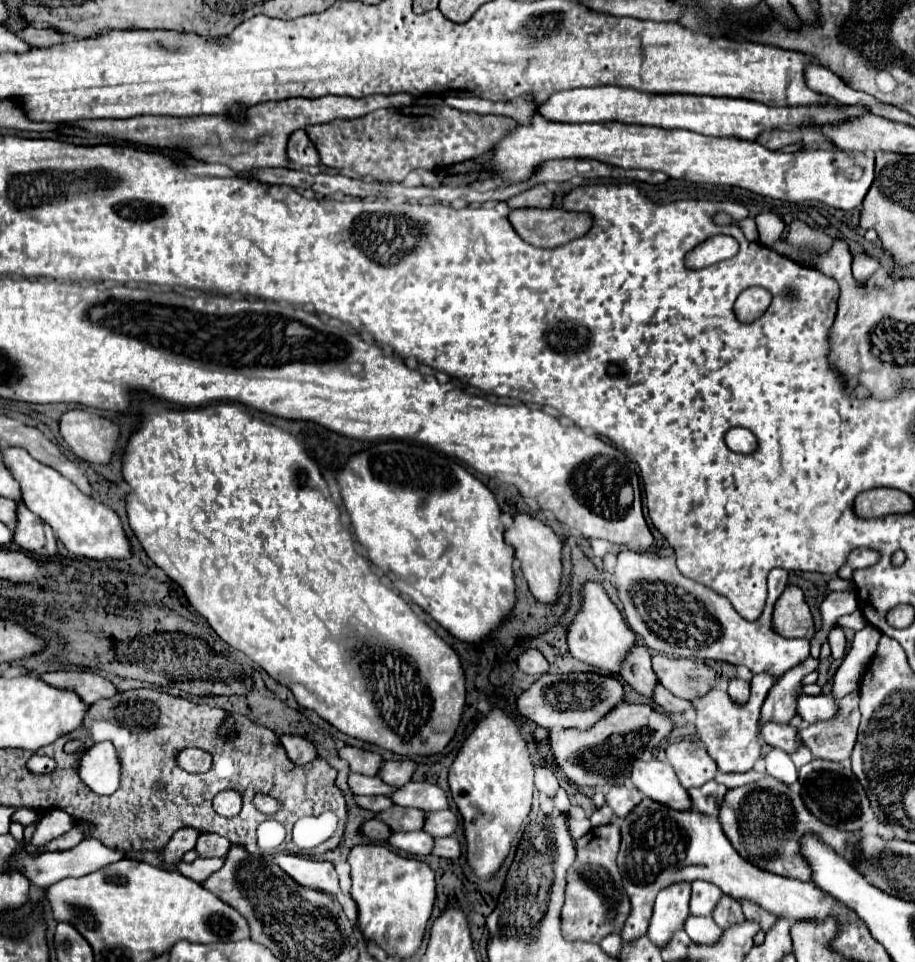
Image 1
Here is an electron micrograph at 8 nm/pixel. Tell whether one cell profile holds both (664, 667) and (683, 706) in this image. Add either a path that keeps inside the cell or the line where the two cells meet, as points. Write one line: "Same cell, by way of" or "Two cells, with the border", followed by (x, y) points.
Two cells, with the border (659, 683), (661, 683), (671, 694), (673, 694), (673, 696), (692, 702)

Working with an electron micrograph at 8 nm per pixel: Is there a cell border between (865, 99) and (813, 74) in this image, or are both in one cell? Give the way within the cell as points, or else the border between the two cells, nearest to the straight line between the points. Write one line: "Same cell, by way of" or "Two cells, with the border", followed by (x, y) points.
Same cell, by way of (839, 93)

